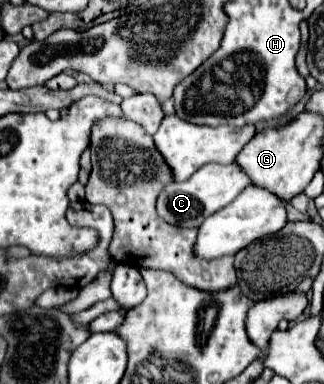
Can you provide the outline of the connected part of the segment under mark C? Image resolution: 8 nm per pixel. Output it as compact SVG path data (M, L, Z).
M207 163L199 171L195 171L187 181L169 183L157 197L157 215L175 227L199 227L203 219L229 205L245 187L249 185L249 177L241 171L239 165L217 165Z

